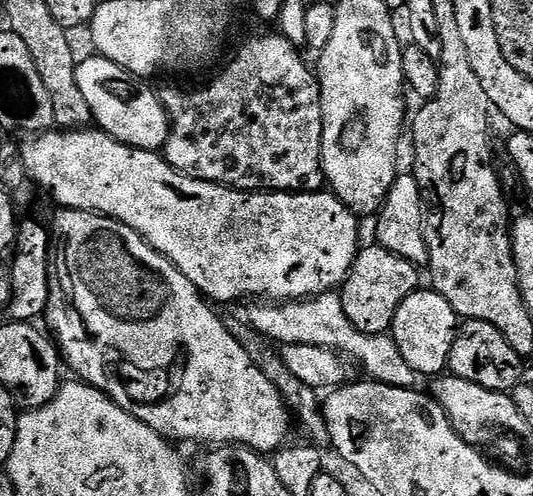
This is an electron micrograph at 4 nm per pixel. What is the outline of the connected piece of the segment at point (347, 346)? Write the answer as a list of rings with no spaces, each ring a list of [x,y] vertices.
[[[341,294],[315,295],[313,299],[262,306],[270,307],[260,308],[252,318],[252,323],[261,336],[265,336],[275,344],[299,343],[313,347],[327,347],[333,351],[345,353],[347,356],[355,355],[358,359],[366,359],[362,367],[370,374],[367,376],[371,380],[387,383],[393,387],[413,388],[415,386],[416,372],[410,368],[408,361],[404,361],[400,349],[394,345],[393,338],[389,334],[365,335],[360,333],[360,329],[356,329],[344,313]]]

